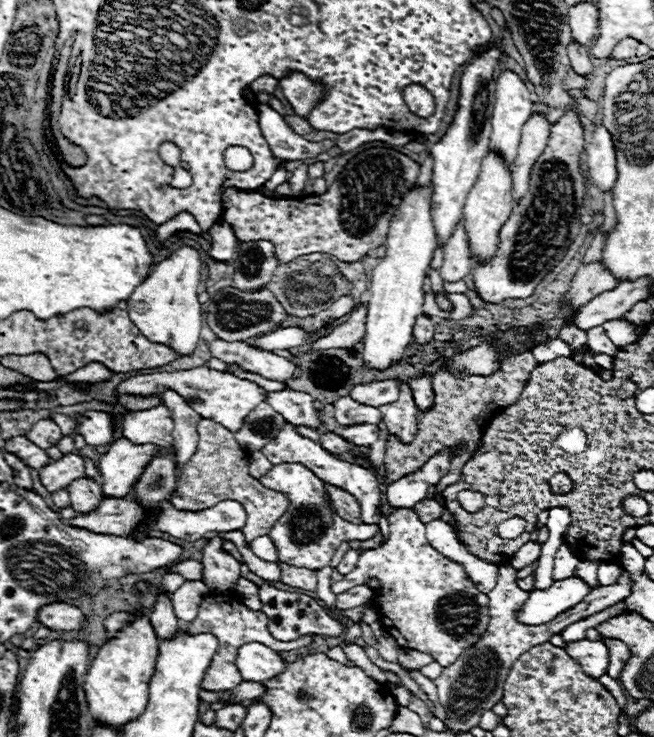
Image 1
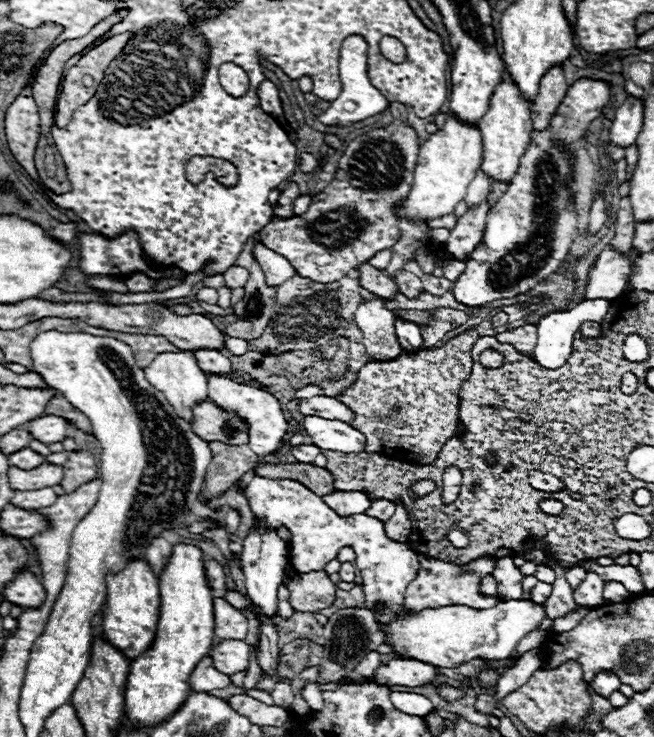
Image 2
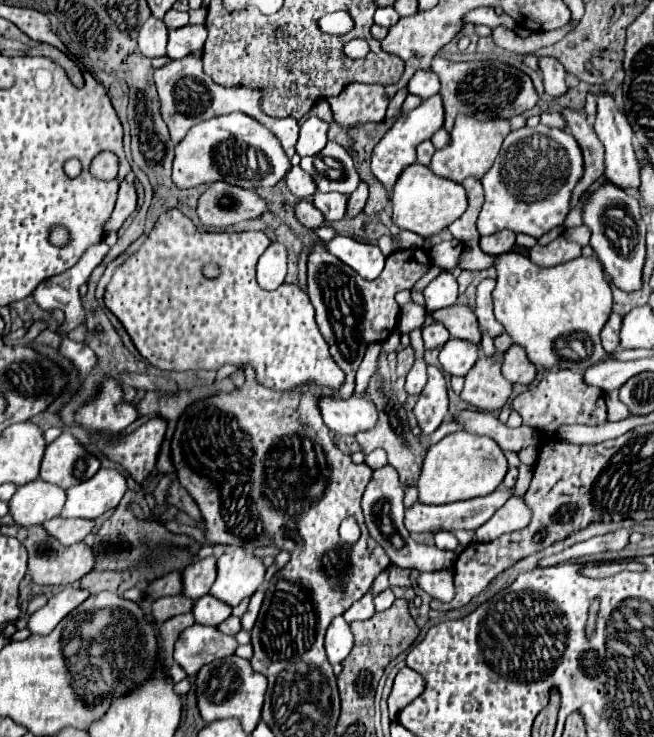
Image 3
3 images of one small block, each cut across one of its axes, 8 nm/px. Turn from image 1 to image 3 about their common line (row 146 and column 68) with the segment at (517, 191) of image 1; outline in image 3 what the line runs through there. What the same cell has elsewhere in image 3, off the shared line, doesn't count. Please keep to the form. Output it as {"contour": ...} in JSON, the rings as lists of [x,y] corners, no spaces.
{"contour":[[[56,516],[48,522],[44,522],[44,528],[48,534],[58,538],[64,546],[70,546],[74,542],[82,542],[94,528],[94,520],[80,520],[80,518],[62,518]]]}

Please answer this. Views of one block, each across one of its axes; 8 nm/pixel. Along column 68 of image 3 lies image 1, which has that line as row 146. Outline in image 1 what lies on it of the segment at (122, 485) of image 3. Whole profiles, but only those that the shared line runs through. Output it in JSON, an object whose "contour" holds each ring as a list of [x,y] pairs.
{"contour":[[[504,70],[498,78],[496,84],[496,104],[494,104],[494,112],[492,112],[492,134],[490,134],[490,144],[488,144],[488,152],[498,152],[504,158],[504,164],[510,168],[516,156],[516,148],[520,144],[520,132],[522,126],[528,122],[528,118],[532,116],[534,104],[530,100],[530,90],[528,86],[512,72]]]}

